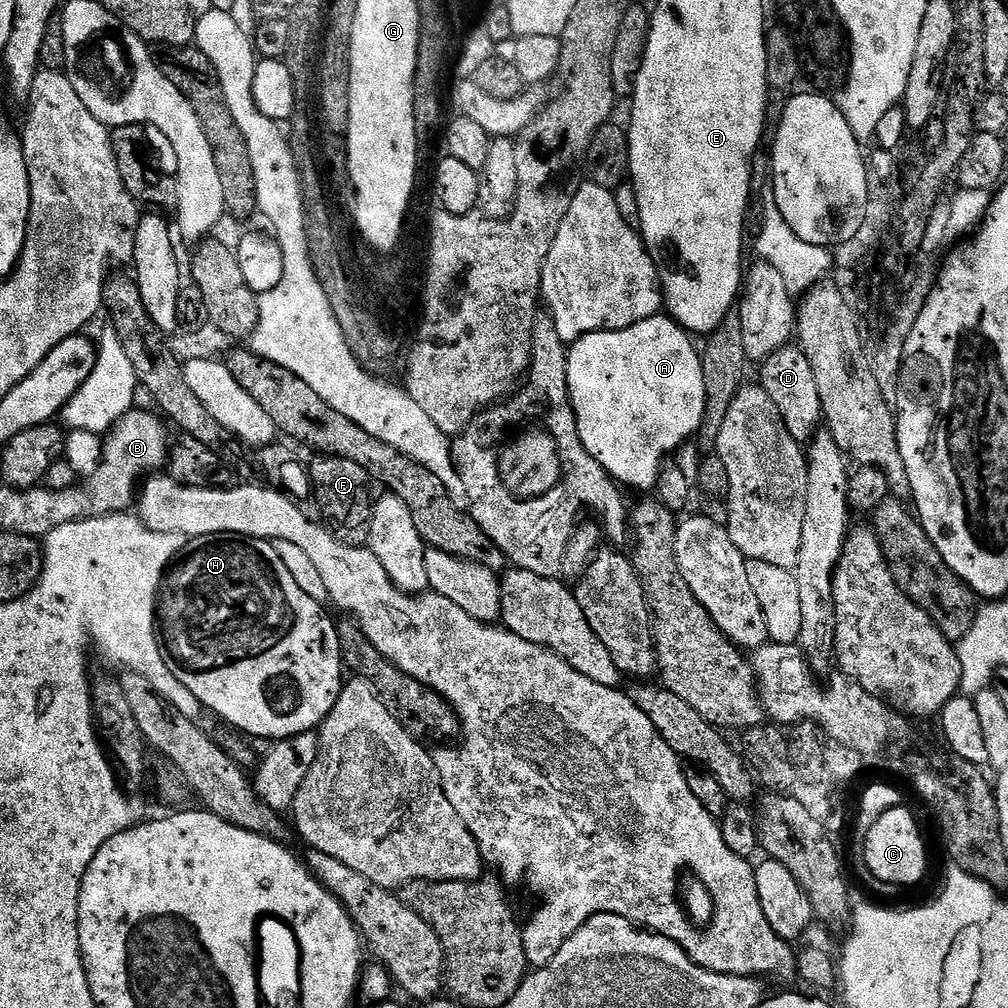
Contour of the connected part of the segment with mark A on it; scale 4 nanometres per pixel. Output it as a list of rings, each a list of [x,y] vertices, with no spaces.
[[[661,314],[634,322],[634,326],[622,330],[591,332],[568,348],[566,378],[578,438],[617,485],[625,489],[637,488],[644,492],[640,494],[651,493],[669,457],[699,433],[706,414],[706,387],[701,353],[692,345],[692,340],[681,324]]]

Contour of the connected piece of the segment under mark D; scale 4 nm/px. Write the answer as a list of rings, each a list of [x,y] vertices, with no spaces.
[[[788,343],[784,348],[778,349],[770,358],[766,358],[760,365],[759,387],[774,398],[774,406],[778,406],[778,414],[782,414],[782,422],[786,430],[795,440],[808,442],[812,439],[814,433],[821,427],[824,411],[822,410],[822,398],[818,398],[818,385],[814,378],[814,369],[810,367],[810,358],[795,343]]]

